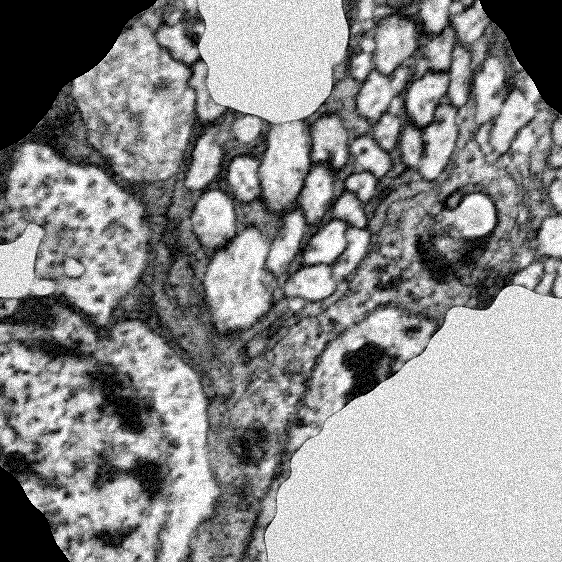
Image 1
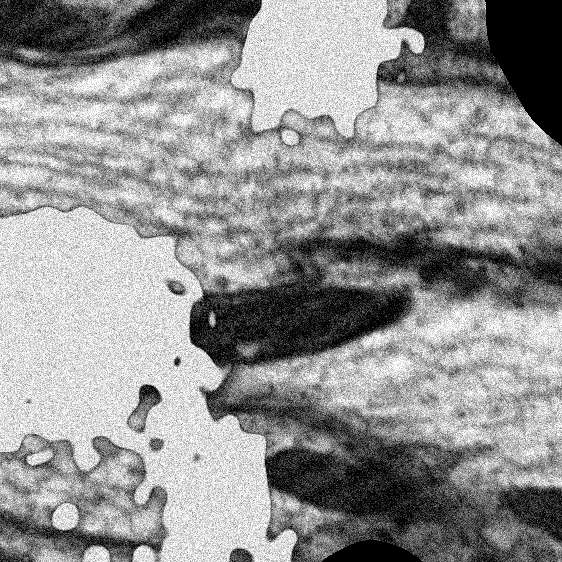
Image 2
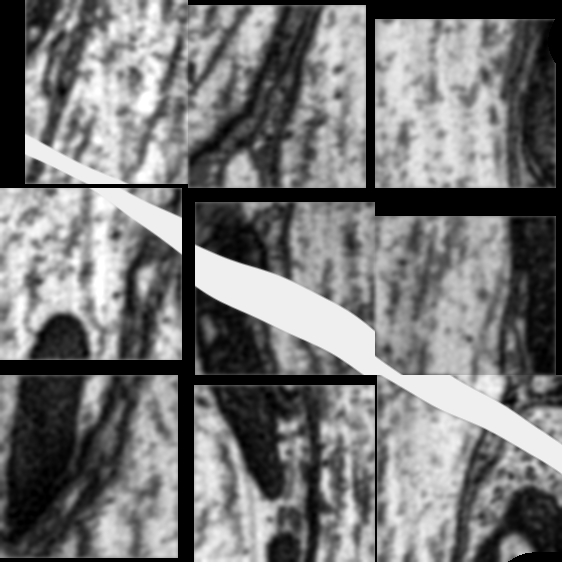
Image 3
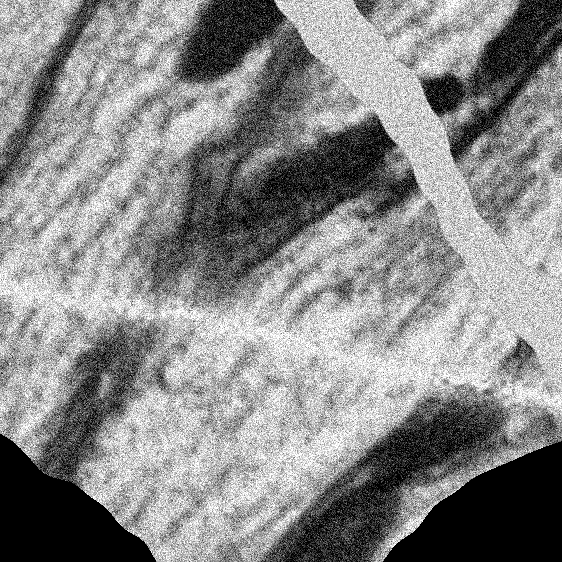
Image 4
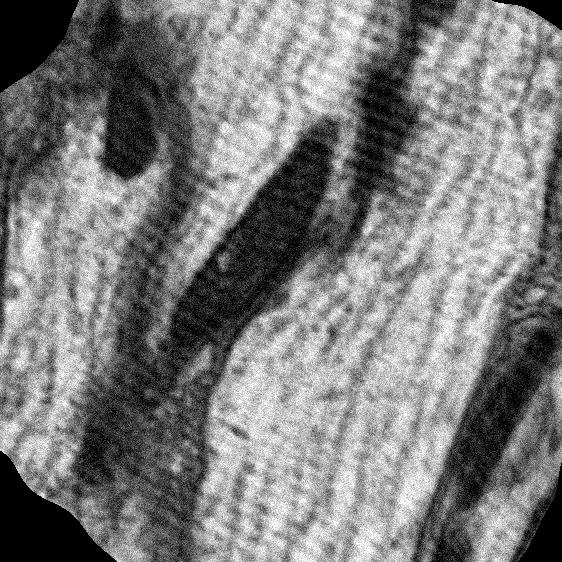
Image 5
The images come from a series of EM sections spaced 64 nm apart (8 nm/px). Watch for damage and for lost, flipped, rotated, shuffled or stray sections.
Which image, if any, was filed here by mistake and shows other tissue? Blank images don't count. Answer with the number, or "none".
1

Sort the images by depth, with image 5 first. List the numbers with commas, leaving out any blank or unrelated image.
5, 2, 3, 4

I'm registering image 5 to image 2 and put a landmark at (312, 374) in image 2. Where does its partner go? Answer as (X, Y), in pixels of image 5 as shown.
(237, 188)

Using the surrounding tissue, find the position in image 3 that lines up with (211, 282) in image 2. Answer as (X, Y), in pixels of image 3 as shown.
(302, 254)

